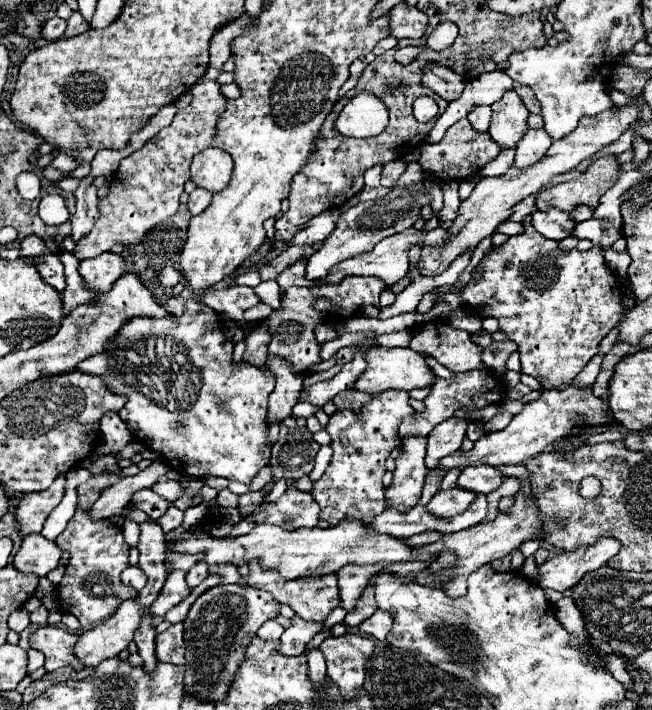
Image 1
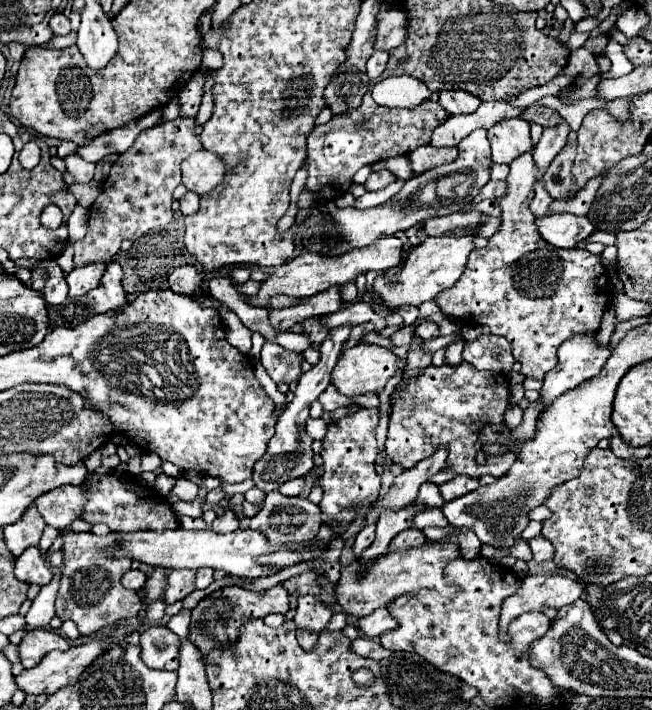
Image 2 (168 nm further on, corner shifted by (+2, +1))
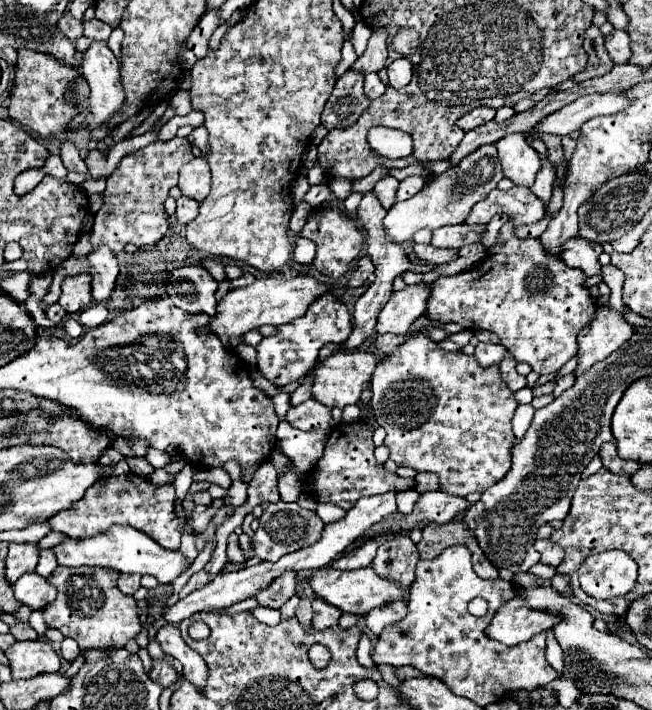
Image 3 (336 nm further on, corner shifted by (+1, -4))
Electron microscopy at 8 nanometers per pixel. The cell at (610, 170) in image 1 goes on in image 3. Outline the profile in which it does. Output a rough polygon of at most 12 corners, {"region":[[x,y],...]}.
{"region":[[522,187],[492,189],[466,217],[486,225],[508,215],[514,225],[544,217],[542,201]]}

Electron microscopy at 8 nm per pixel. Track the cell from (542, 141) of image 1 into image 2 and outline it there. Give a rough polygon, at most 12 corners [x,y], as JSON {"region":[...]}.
{"region":[[533,150],[509,164],[501,230],[435,300],[507,338],[525,378],[597,334],[601,258],[549,246],[529,204]]}

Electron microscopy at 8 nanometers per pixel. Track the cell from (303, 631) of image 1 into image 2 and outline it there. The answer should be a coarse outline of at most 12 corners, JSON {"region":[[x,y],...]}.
{"region":[[299,598],[293,622],[319,634],[331,618],[327,604]]}

